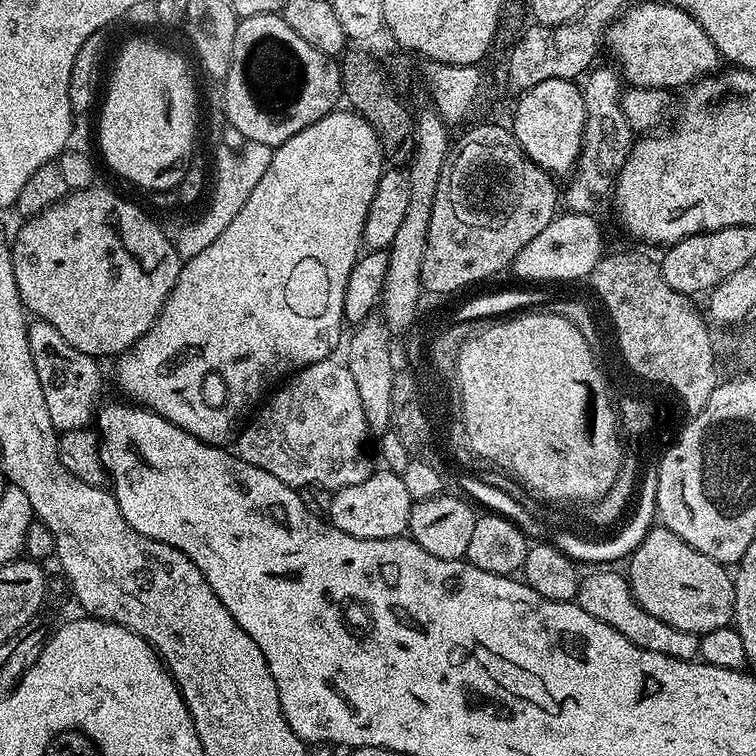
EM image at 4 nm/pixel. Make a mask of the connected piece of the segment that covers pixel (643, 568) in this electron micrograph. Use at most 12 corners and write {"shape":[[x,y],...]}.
{"shape":[[663,526],[627,557],[638,606],[666,626],[729,627],[734,576]]}

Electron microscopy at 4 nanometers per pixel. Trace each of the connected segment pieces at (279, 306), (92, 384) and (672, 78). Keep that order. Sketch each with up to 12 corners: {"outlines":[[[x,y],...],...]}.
{"outlines":[[[356,111],[276,147],[115,361],[228,446],[335,353],[386,167]],[[50,322],[28,326],[30,354],[57,433],[87,429],[97,359]],[[636,4],[604,33],[633,88],[715,73],[720,51],[688,12]]]}

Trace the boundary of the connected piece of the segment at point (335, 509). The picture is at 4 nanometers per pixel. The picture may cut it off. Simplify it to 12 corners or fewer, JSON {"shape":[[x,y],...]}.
{"shape":[[398,472],[335,489],[330,523],[354,538],[408,532]]}

